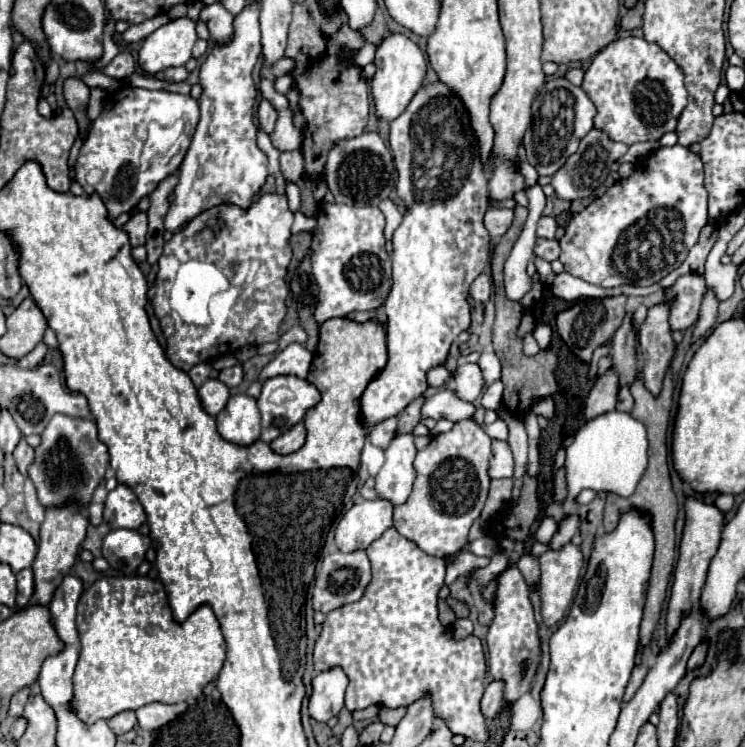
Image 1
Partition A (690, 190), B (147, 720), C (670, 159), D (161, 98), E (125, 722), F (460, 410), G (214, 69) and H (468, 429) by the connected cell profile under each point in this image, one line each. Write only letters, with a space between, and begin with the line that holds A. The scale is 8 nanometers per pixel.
A C
B
D
E
F
G
H

